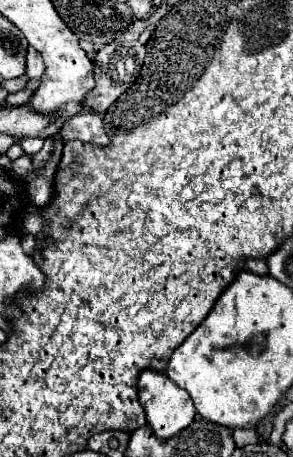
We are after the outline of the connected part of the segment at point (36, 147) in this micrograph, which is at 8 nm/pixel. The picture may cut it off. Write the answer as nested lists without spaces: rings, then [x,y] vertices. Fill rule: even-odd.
[[[20,139],[18,143],[20,143],[20,147],[24,149],[24,153],[32,157],[32,155],[36,155],[36,153],[42,149],[42,143],[44,143],[44,141],[42,141],[42,139]]]

